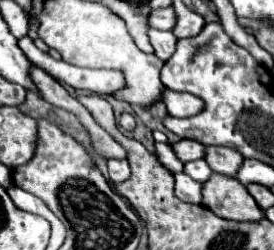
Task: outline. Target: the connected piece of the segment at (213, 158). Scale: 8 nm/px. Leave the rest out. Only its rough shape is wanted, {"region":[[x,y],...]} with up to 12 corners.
{"region":[[206,146],[212,172],[236,176],[244,160],[232,148]]}

